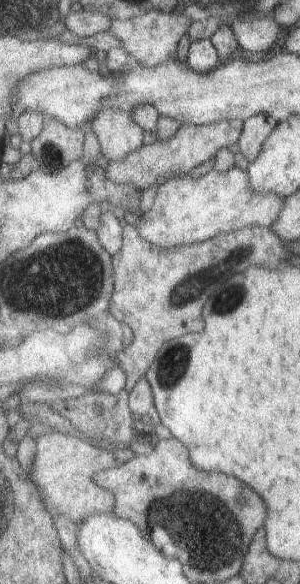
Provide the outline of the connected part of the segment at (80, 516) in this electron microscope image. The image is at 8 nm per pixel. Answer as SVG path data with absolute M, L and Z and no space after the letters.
M52 432L37 436L38 452L36 456L36 480L48 494L48 508L54 516L66 514L78 524L86 522L92 514L98 512L114 512L116 494L108 488L100 488L94 476L104 468L118 466L118 458L114 452L94 446L83 437L72 436L65 432Z

